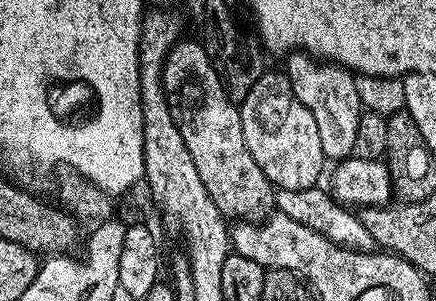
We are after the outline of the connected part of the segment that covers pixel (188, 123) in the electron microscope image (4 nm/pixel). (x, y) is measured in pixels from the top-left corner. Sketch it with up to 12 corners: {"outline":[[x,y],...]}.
{"outline":[[202,42],[163,62],[169,113],[211,200],[262,221],[273,185]]}

